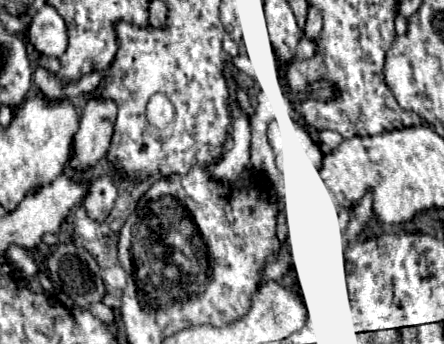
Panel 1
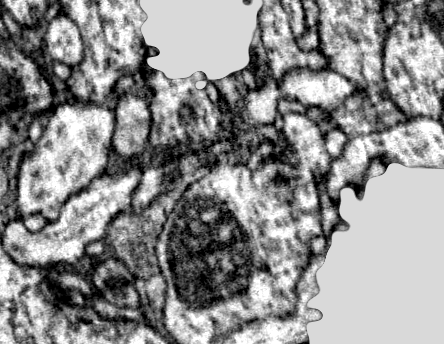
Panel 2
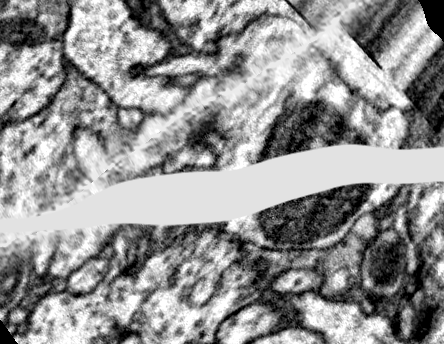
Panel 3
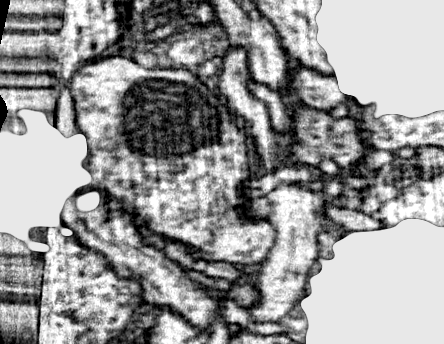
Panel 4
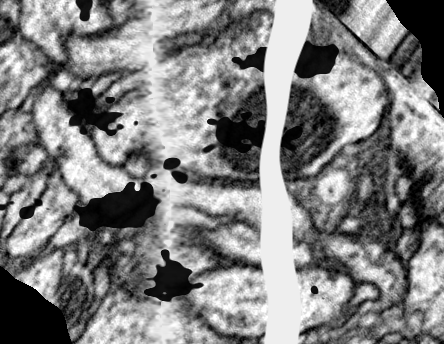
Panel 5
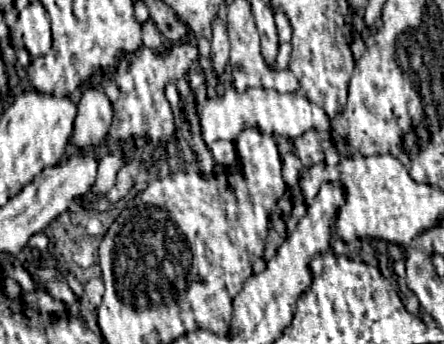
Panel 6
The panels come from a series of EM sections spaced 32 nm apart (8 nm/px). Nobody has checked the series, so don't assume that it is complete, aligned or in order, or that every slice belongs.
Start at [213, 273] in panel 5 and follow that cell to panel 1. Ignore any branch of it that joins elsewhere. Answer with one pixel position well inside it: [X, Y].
[31, 151]

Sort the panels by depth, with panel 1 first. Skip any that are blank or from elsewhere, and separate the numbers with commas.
1, 3, 2, 6, 4, 5

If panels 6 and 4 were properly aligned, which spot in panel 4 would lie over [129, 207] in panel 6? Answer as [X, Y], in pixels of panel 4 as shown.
[222, 106]

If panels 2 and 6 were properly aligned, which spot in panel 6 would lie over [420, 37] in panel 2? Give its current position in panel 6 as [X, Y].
[388, 73]

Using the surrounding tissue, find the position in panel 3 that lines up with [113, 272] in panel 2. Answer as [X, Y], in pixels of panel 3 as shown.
[376, 274]

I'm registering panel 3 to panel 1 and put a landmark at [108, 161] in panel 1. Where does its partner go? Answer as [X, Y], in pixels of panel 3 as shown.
[268, 294]

